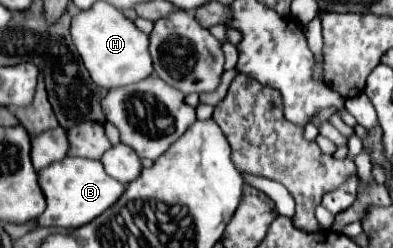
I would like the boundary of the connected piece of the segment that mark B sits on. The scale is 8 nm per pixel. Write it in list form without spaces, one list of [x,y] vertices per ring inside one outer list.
[[[65,157],[61,159],[61,163],[51,163],[49,167],[45,167],[45,171],[37,173],[41,191],[47,199],[47,209],[37,217],[37,223],[41,223],[41,227],[81,227],[99,217],[105,209],[109,209],[125,191],[125,185],[109,177],[103,165],[93,159]]]

